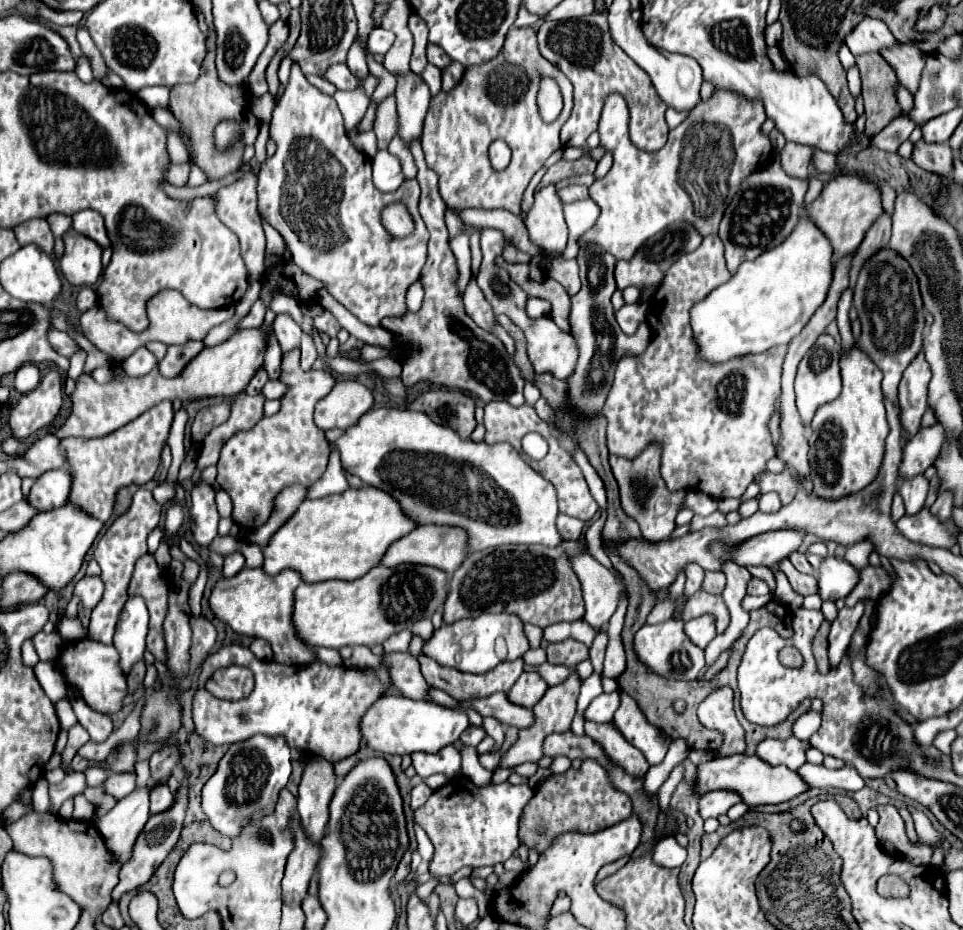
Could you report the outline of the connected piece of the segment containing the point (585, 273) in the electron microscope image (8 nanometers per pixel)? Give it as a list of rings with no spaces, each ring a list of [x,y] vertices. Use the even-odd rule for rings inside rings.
[[[589,244],[581,248],[581,252],[577,254],[577,262],[581,268],[579,274],[581,274],[583,286],[575,296],[571,296],[569,336],[577,340],[579,360],[567,384],[569,384],[569,404],[577,408],[577,416],[585,416],[585,420],[589,420],[589,416],[597,416],[603,412],[605,396],[609,394],[609,388],[613,384],[613,372],[615,372],[615,364],[619,362],[619,358],[627,352],[631,354],[643,352],[649,346],[651,330],[645,322],[643,322],[643,328],[639,328],[639,332],[635,332],[633,336],[625,336],[621,328],[617,328],[617,320],[615,320],[613,306],[611,306],[611,294],[617,290],[615,278],[613,278],[615,258],[609,252],[605,252],[603,248],[595,244]]]

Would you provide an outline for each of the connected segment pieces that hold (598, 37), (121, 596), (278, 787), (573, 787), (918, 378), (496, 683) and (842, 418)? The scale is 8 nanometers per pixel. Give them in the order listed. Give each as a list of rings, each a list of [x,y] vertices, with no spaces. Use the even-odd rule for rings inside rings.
[[[593,12],[589,16],[581,16],[581,18],[573,18],[573,20],[555,20],[555,22],[547,20],[547,22],[541,24],[541,28],[537,32],[537,40],[539,40],[541,56],[547,58],[553,66],[559,66],[559,70],[573,84],[575,106],[573,106],[573,112],[571,112],[569,120],[561,128],[561,146],[565,146],[565,148],[567,146],[583,146],[587,142],[587,138],[593,132],[597,132],[597,124],[599,124],[601,108],[603,108],[603,98],[609,96],[611,92],[617,92],[627,100],[627,106],[629,106],[629,138],[637,148],[653,152],[653,150],[659,150],[665,144],[667,132],[669,132],[667,122],[665,122],[665,104],[657,98],[657,92],[655,92],[655,88],[649,80],[649,74],[643,68],[639,68],[617,44],[613,44],[607,16]],[[597,66],[601,66],[605,72],[595,72]]]
[[[137,490],[133,496],[131,508],[121,518],[117,518],[107,528],[103,538],[99,540],[93,556],[101,566],[101,580],[105,584],[105,594],[103,594],[101,602],[91,612],[89,638],[95,638],[97,642],[105,642],[105,644],[113,642],[117,618],[119,618],[121,608],[125,606],[125,600],[127,600],[127,586],[129,586],[129,580],[133,574],[133,564],[137,558],[147,554],[147,536],[161,522],[161,510],[163,510],[161,504],[157,504],[153,500],[149,490]]]
[[[257,734],[245,742],[231,744],[219,762],[217,772],[203,786],[203,812],[207,814],[209,824],[223,836],[241,836],[241,830],[257,820],[257,816],[269,816],[273,812],[279,792],[285,788],[289,776],[291,756],[283,738]]]
[[[583,760],[581,768],[569,768],[563,774],[549,776],[541,786],[537,786],[533,798],[523,808],[521,820],[519,820],[519,840],[527,848],[535,848],[539,854],[553,844],[553,840],[559,834],[565,832],[581,832],[581,834],[593,834],[599,830],[605,830],[607,826],[613,826],[633,814],[633,804],[629,796],[617,788],[613,788],[605,768],[593,760]],[[545,828],[545,836],[537,836],[537,830]]]
[[[919,352],[909,368],[903,372],[899,384],[899,406],[901,406],[901,426],[905,430],[905,444],[919,432],[921,416],[927,410],[927,386],[931,380],[931,368],[925,354]]]
[[[419,656],[419,664],[427,684],[445,690],[455,700],[469,700],[495,692],[507,692],[523,674],[521,658],[517,658],[515,662],[501,662],[497,668],[485,674],[465,674],[453,668],[441,668],[441,664],[429,660],[429,656]]]
[[[857,344],[851,350],[841,352],[841,378],[843,378],[843,392],[833,402],[823,404],[811,422],[811,438],[809,438],[809,464],[811,464],[811,482],[813,492],[823,498],[841,498],[845,494],[863,490],[875,476],[881,466],[883,450],[885,450],[885,438],[889,432],[887,420],[885,420],[885,404],[883,404],[883,392],[881,392],[881,370]]]

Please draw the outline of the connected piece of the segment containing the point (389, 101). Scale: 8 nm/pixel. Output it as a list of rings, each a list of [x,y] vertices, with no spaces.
[[[387,96],[377,108],[375,120],[375,134],[379,142],[379,150],[387,150],[391,138],[397,132],[397,110],[395,110],[395,96]]]

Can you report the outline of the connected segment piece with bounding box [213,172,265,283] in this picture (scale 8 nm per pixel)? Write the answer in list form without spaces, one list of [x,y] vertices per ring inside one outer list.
[[[247,172],[237,182],[219,188],[217,194],[213,194],[213,202],[219,220],[225,222],[241,240],[241,256],[247,266],[249,282],[259,281],[265,272],[265,232],[257,210],[257,176]]]

